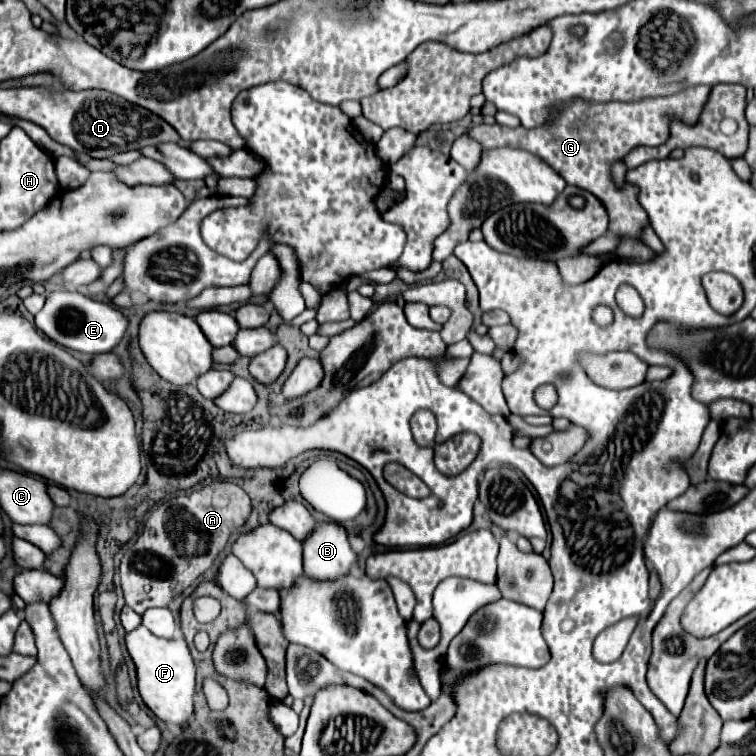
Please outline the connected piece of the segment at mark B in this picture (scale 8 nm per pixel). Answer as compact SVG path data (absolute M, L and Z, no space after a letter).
M321 522L303 540L303 572L315 580L335 580L349 574L357 562L347 532L335 522Z

